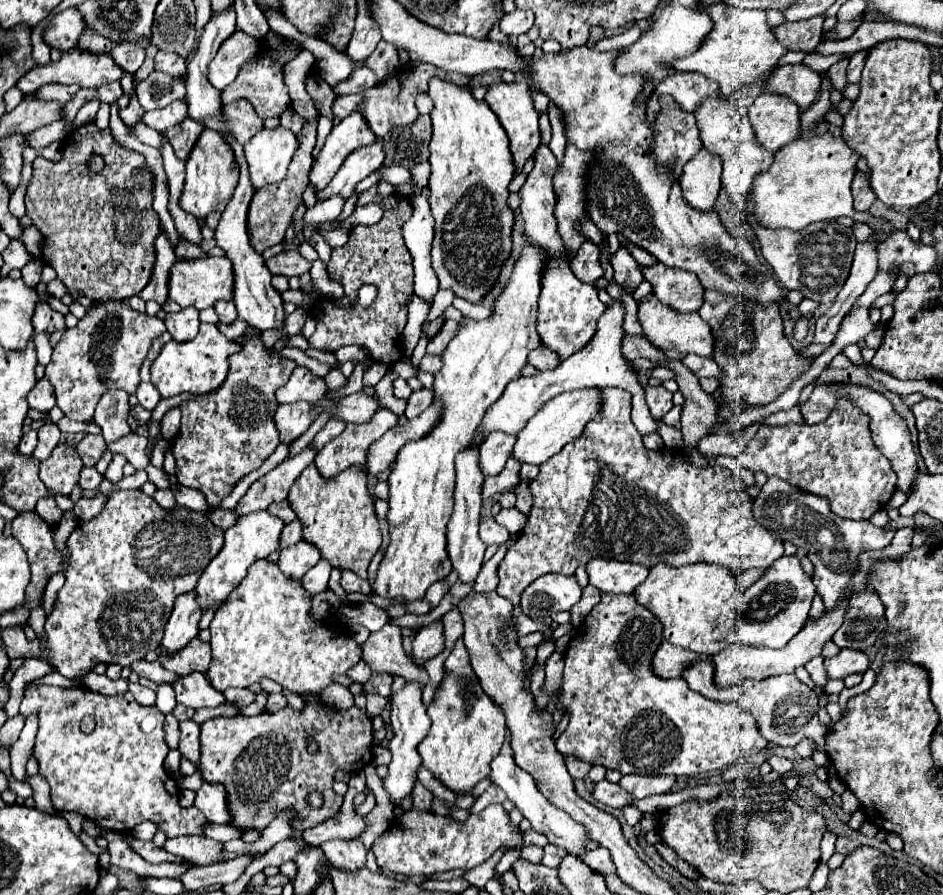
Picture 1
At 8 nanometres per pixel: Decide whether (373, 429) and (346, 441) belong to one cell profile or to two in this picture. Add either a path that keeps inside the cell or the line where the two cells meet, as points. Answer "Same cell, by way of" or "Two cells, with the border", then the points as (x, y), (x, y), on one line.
Same cell, by way of (352, 440)

